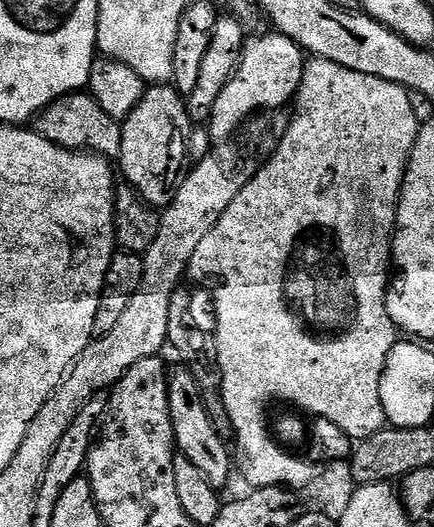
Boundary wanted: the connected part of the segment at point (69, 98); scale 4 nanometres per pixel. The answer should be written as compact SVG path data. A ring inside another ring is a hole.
M85 90L76 91L73 95L65 95L49 103L45 109L38 112L32 127L48 141L75 153L93 153L111 161L117 160L120 153L121 122L108 117L108 113L100 109L93 95Z

